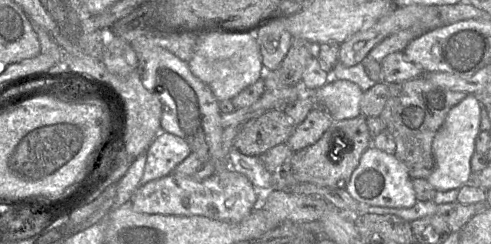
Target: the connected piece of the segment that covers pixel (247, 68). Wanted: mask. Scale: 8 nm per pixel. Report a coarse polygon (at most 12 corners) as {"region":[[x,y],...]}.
{"region":[[255,34],[198,37],[188,66],[218,101],[263,76]]}

